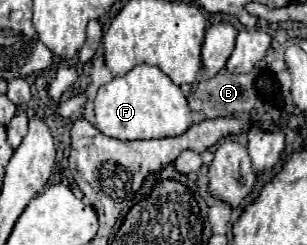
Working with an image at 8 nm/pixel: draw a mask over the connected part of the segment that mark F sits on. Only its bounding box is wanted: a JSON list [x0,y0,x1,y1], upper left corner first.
[94,65,190,139]

